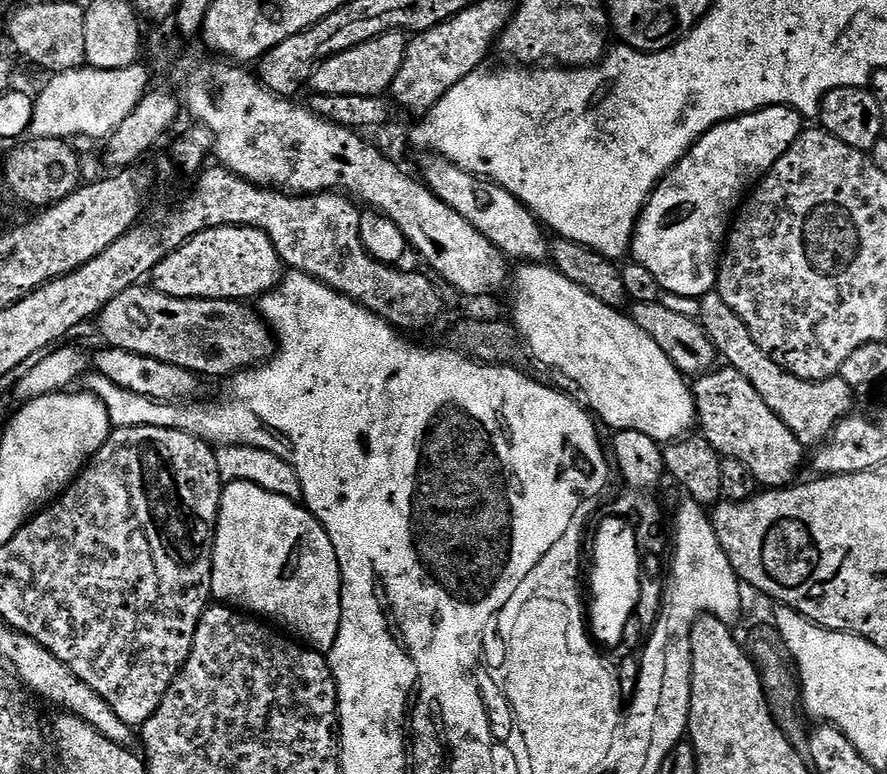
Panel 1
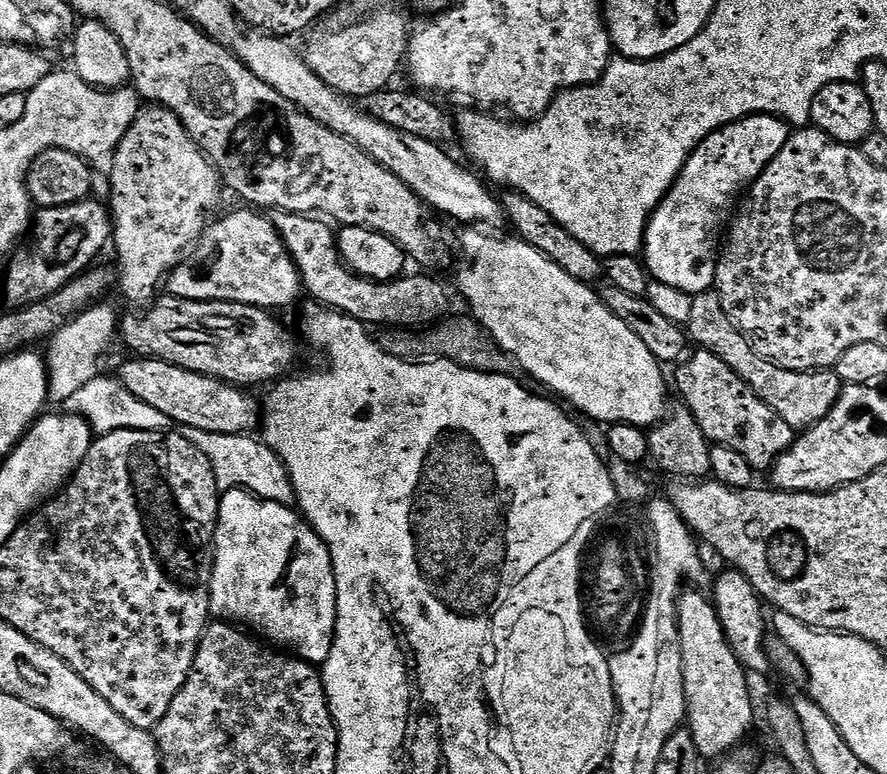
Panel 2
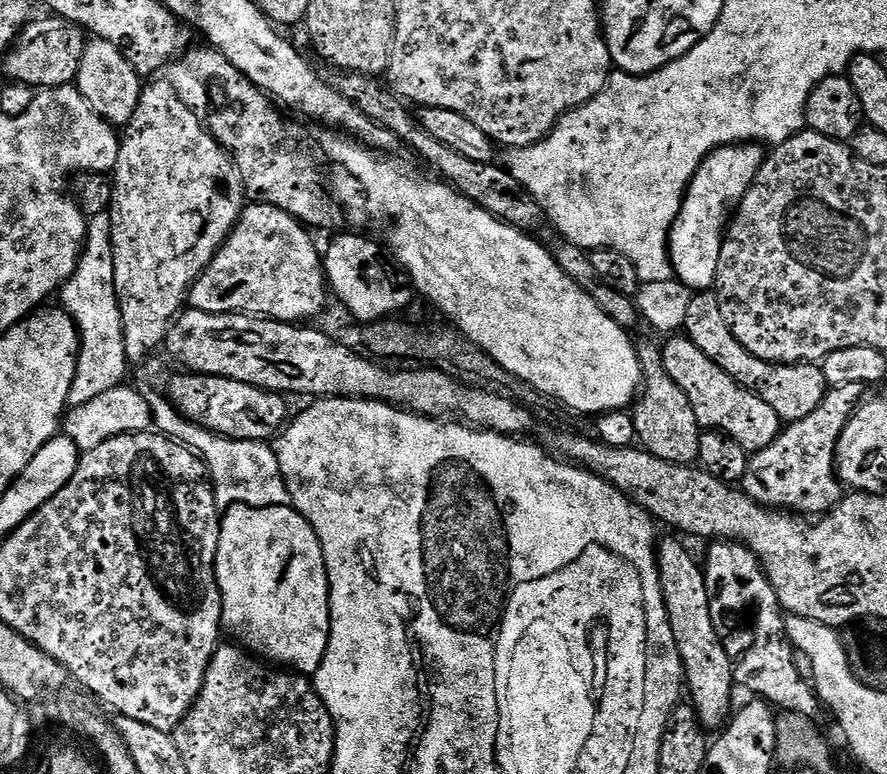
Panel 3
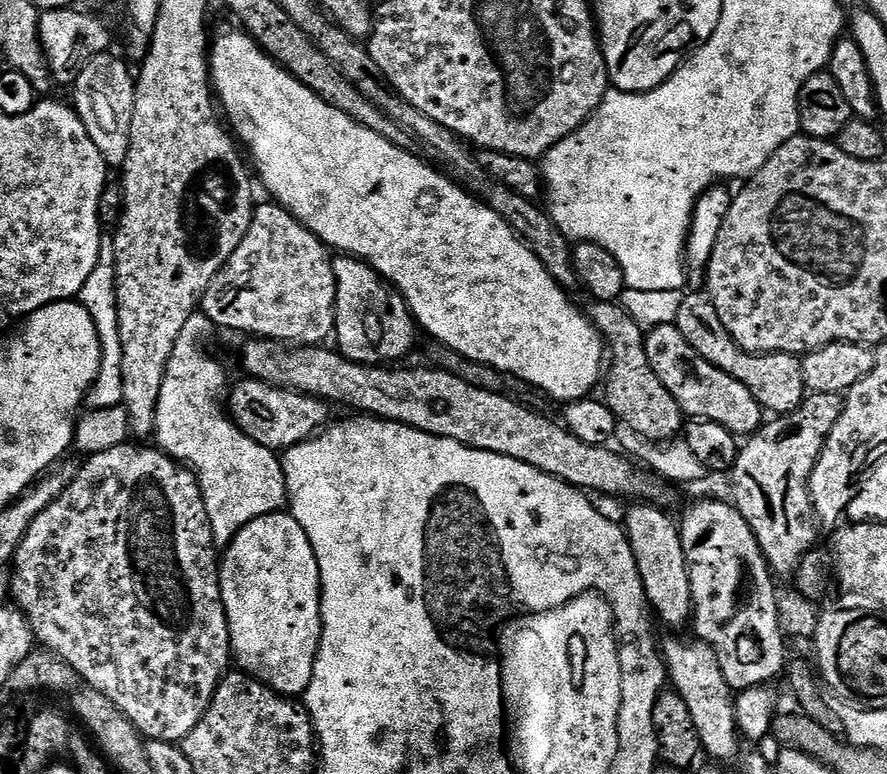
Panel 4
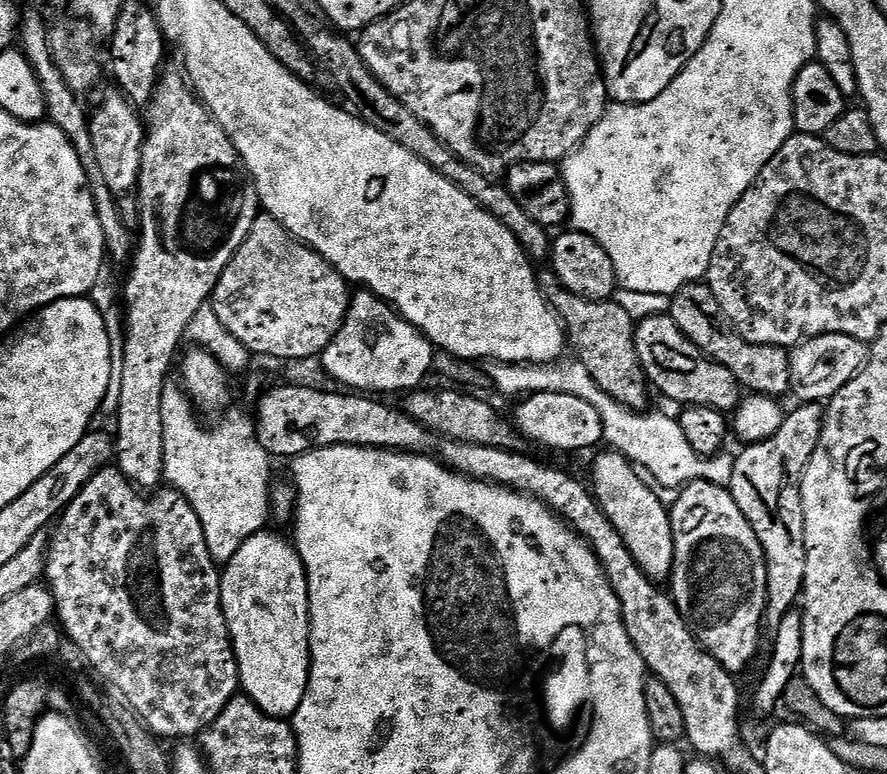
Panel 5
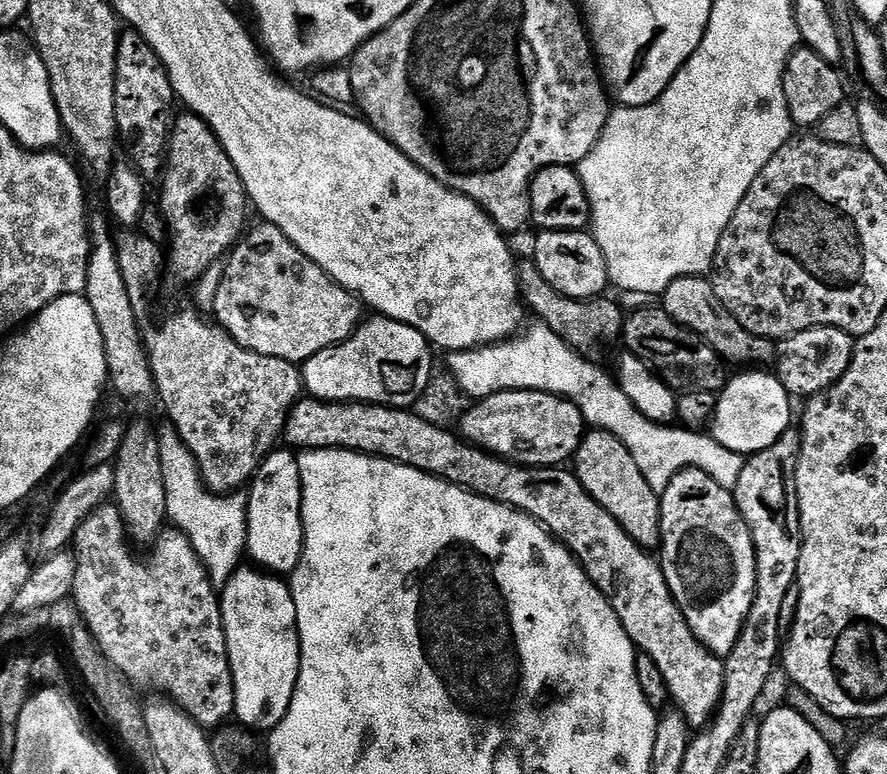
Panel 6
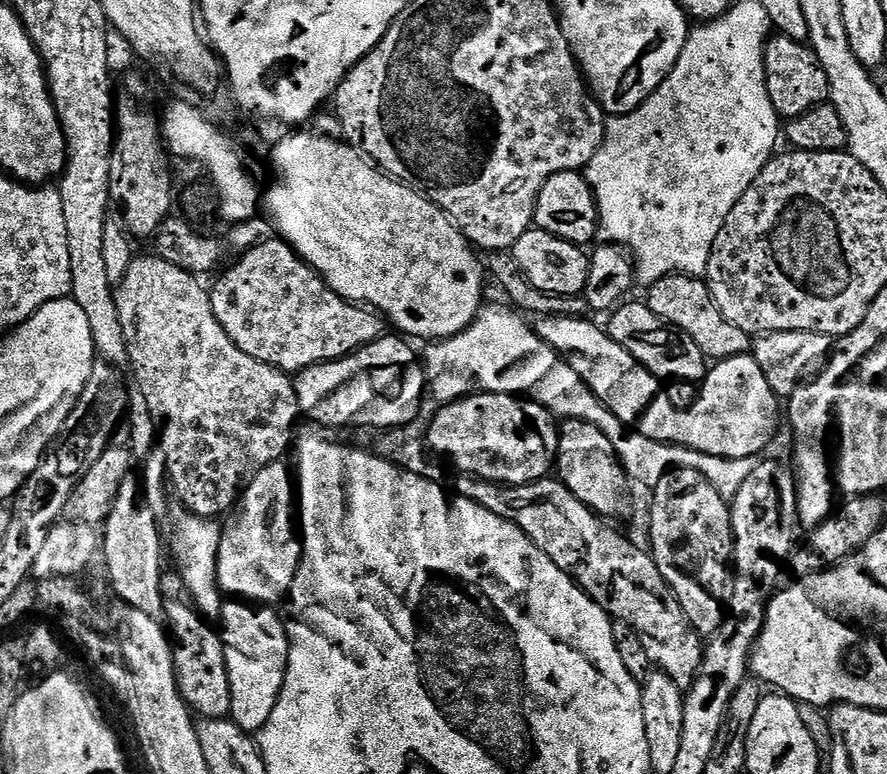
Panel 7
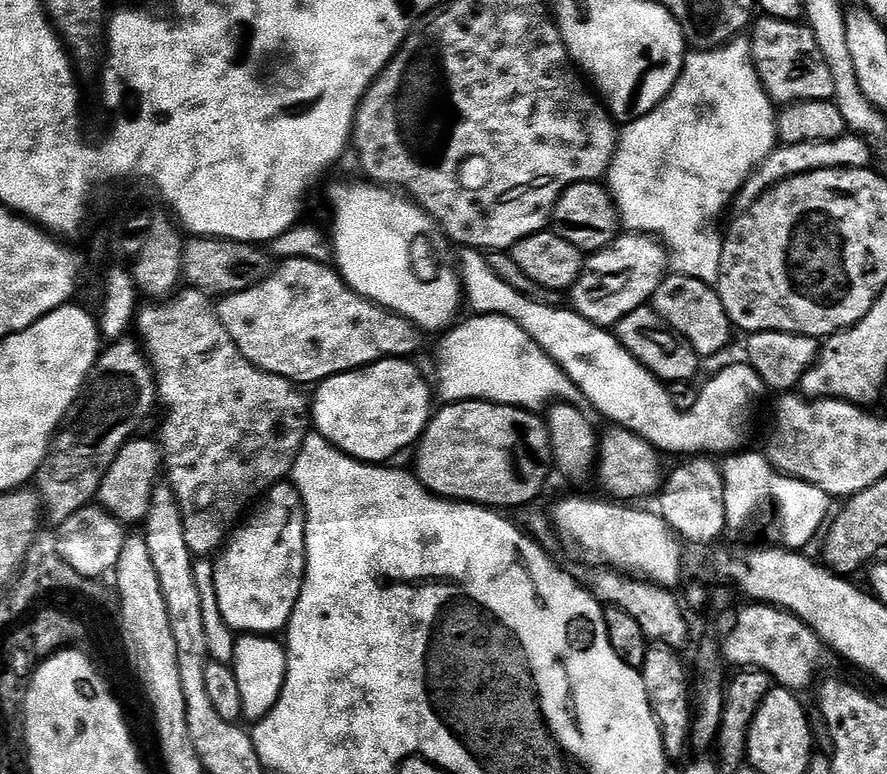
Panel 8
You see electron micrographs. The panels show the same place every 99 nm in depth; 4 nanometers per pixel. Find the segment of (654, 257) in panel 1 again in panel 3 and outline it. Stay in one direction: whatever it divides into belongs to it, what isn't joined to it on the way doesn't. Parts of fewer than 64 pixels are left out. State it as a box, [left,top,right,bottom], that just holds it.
[668,142,765,293]

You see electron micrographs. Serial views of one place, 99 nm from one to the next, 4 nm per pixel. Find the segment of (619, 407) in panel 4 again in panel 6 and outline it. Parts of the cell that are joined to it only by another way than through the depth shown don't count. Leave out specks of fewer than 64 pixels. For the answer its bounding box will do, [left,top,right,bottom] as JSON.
[517,259,626,354]

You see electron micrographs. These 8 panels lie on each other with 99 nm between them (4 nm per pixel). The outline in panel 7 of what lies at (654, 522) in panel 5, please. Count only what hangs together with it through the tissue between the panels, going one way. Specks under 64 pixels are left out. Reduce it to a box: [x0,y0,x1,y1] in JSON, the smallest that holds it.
[558,419,633,516]

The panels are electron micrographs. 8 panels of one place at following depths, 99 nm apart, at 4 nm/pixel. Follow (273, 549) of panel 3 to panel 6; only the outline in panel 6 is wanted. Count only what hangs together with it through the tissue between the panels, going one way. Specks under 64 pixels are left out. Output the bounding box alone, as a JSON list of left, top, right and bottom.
[220,566,300,734]

